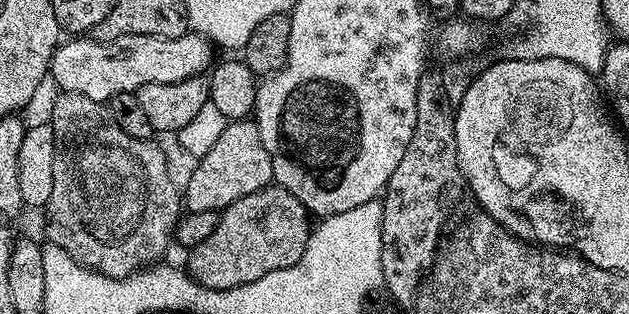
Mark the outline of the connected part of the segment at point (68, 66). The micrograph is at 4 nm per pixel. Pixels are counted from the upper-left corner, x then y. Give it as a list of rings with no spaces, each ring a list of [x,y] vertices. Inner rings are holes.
[[[194,34],[181,38],[122,36],[102,42],[91,38],[67,38],[51,55],[49,76],[60,84],[63,92],[110,102],[117,94],[138,92],[141,86],[181,82],[190,76],[206,73],[213,64],[211,51],[211,41]]]

